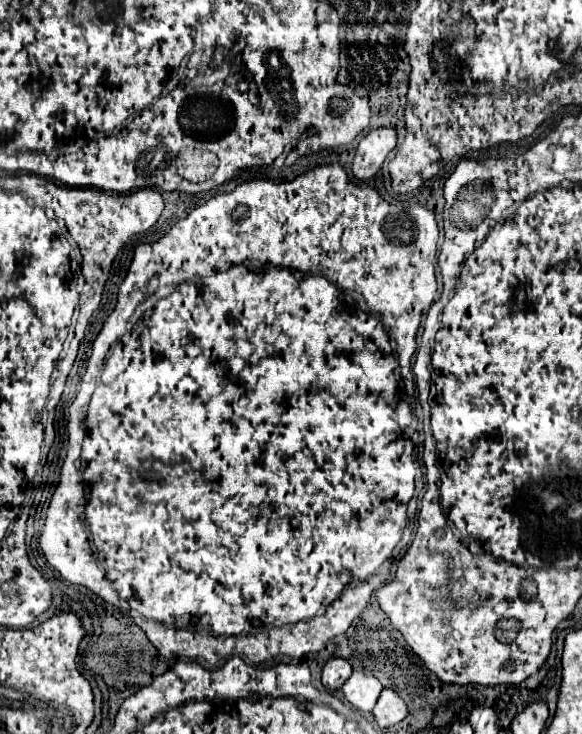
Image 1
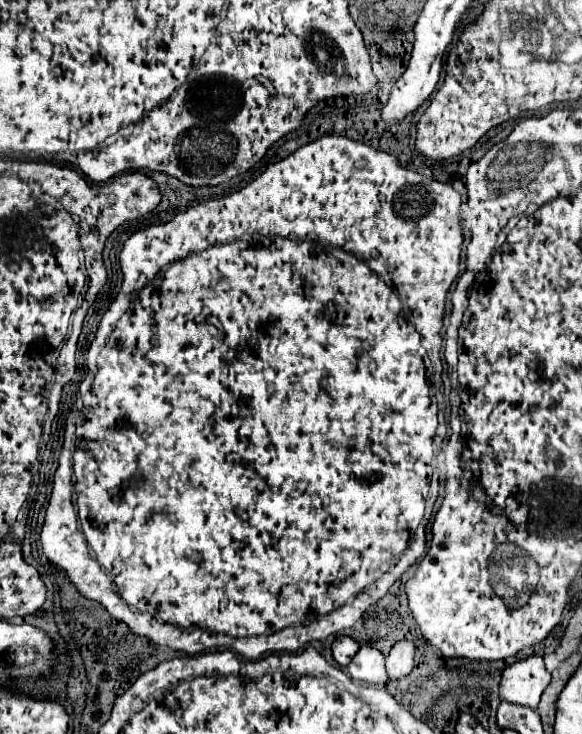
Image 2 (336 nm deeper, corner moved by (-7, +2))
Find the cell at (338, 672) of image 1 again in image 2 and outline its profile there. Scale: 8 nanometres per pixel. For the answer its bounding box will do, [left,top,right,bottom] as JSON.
[332,636,358,666]

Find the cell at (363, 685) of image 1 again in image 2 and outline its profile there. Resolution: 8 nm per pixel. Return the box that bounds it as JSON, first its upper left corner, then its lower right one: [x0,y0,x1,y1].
[348,646,386,686]

